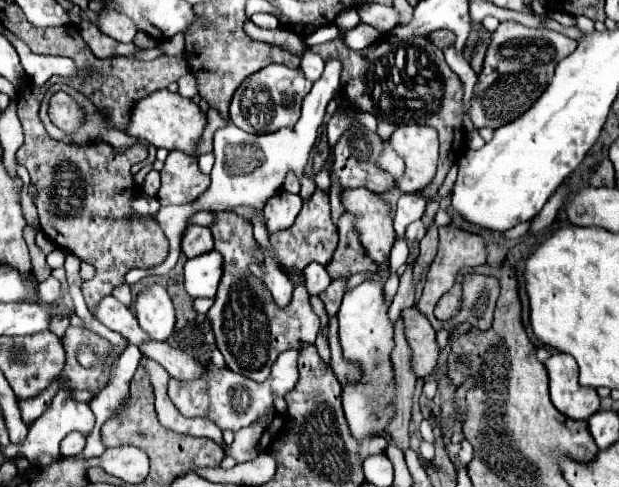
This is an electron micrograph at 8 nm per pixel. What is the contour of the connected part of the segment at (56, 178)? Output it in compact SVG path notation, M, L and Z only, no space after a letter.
M51 78L43 86L27 84L18 93L17 115L24 127L24 145L18 149L16 159L28 169L38 189L36 207L46 237L80 261L96 267L94 279L82 285L86 305L92 309L102 297L110 295L116 285L124 283L124 275L130 269L154 267L154 249L156 265L160 265L168 255L168 241L152 215L140 215L130 205L140 193L130 167L148 157L146 147L136 145L124 155L114 155L112 147L102 139L78 147L48 135L40 120L39 108L49 84L60 79Z

